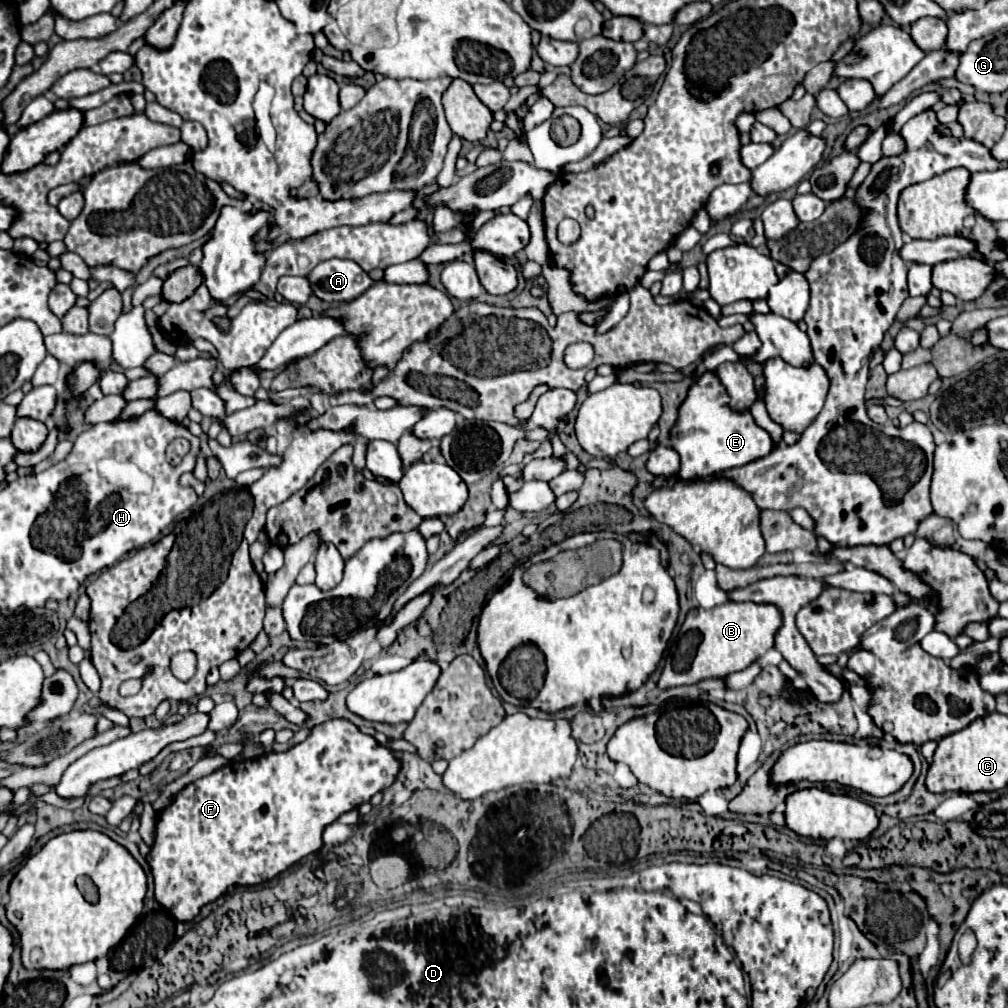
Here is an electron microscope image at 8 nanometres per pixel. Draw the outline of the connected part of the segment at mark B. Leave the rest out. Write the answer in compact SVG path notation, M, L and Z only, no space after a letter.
M732 602L714 606L710 610L692 608L680 628L676 640L676 660L684 668L674 668L672 660L666 662L658 688L676 688L684 684L696 684L706 678L724 678L732 672L748 668L754 660L764 656L774 646L774 636L782 626L782 612L774 604L756 602Z

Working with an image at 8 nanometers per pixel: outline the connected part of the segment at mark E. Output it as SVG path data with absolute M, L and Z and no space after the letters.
M706 370L688 388L684 402L678 408L678 420L670 430L670 442L680 456L678 476L684 480L738 468L764 458L774 450L772 436L754 422L750 410L736 412L730 408L730 396L714 370Z

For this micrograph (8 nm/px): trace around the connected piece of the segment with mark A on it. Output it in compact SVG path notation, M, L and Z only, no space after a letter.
M324 260L306 276L312 292L324 302L350 302L366 292L374 280L352 260Z

